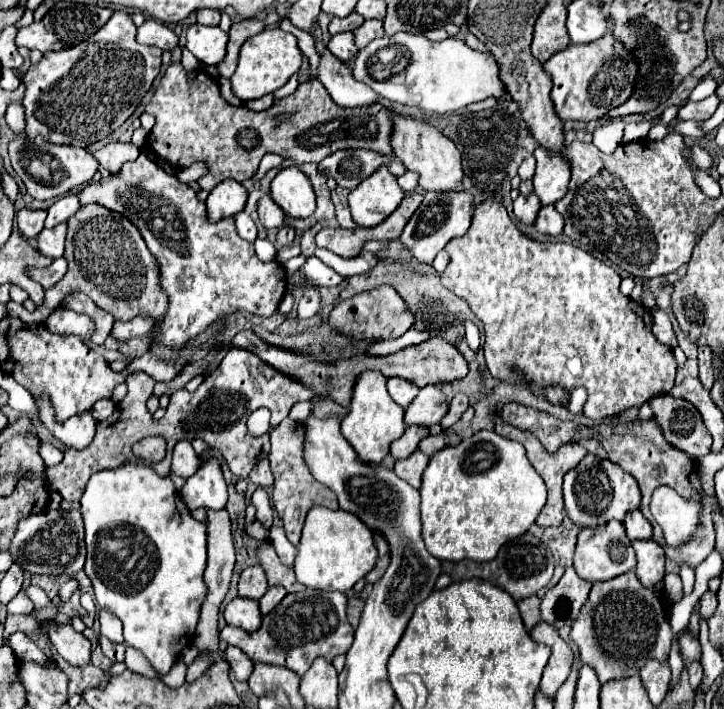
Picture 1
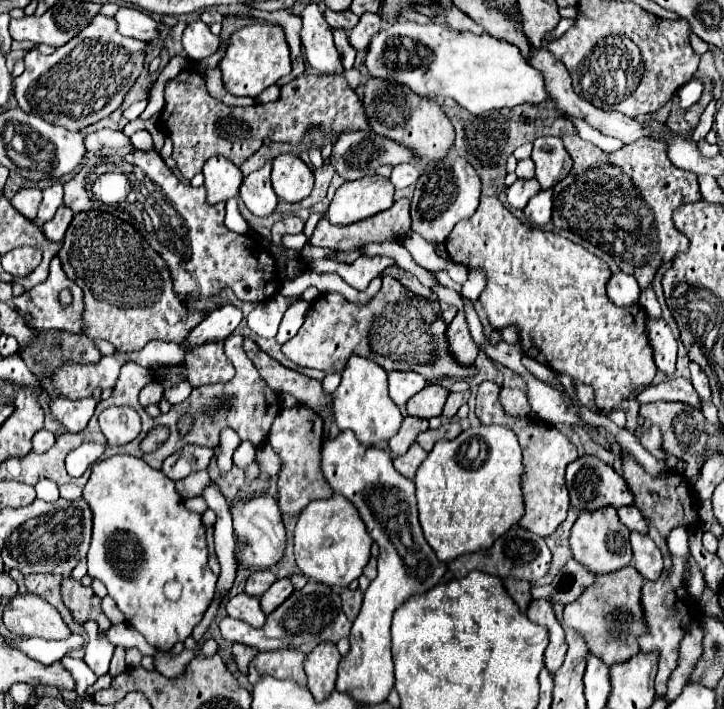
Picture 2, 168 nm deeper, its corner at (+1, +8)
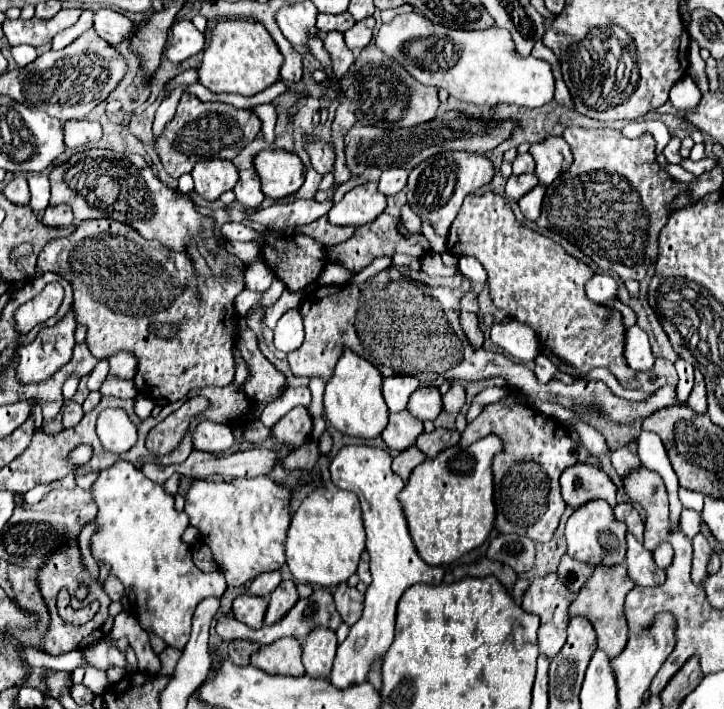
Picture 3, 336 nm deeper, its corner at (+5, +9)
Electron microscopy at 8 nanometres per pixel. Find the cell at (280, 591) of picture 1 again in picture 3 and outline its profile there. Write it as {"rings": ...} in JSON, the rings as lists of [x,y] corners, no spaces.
{"rings":[[[291,580],[281,582],[277,586],[277,590],[269,596],[269,608],[265,614],[265,624],[279,622],[289,612],[289,606],[293,606],[297,600],[299,600],[299,594],[297,594],[295,584]]]}

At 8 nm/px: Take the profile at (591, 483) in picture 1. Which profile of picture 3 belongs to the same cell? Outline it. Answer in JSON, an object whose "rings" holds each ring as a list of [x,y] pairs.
{"rings":[[[575,464],[561,474],[561,494],[571,508],[579,508],[597,498],[607,500],[609,506],[615,506],[617,488],[601,468]]]}

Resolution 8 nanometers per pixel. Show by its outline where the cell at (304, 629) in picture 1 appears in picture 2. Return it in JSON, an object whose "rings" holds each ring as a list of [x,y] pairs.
{"rings":[[[307,581],[303,589],[293,591],[293,595],[289,595],[289,599],[285,599],[285,603],[281,603],[281,607],[277,607],[267,617],[267,623],[261,629],[253,629],[245,621],[237,621],[231,617],[221,619],[219,627],[221,627],[221,635],[231,643],[243,643],[257,651],[297,649],[307,655],[323,641],[337,643],[339,639],[347,637],[351,631],[351,621],[345,617],[341,609],[341,597],[337,591],[317,581]]]}

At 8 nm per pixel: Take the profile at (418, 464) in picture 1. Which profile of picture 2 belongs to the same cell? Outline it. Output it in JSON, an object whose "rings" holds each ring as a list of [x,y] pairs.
{"rings":[[[413,443],[409,447],[409,451],[405,455],[401,455],[401,457],[395,457],[393,463],[395,463],[395,469],[401,475],[405,475],[407,479],[413,479],[415,473],[417,473],[417,469],[419,469],[419,465],[423,463],[425,457],[427,457],[427,451],[421,449],[417,443]]]}

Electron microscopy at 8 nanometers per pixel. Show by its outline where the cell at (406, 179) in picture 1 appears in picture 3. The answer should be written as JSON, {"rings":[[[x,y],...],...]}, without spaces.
{"rings":[[[389,168],[389,170],[385,170],[381,174],[381,178],[379,178],[379,190],[385,196],[401,192],[407,186],[407,174],[409,172],[403,170],[403,168]]]}

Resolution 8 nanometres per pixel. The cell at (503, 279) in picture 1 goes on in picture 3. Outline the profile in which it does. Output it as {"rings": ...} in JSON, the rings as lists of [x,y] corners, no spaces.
{"rings":[[[495,192],[467,196],[449,230],[447,252],[473,256],[483,264],[495,306],[535,328],[543,350],[557,354],[581,372],[607,368],[619,382],[635,378],[623,356],[625,328],[621,314],[585,296],[585,282],[593,276],[593,270],[565,254],[551,238],[519,224],[511,206],[503,202],[503,196]]]}

